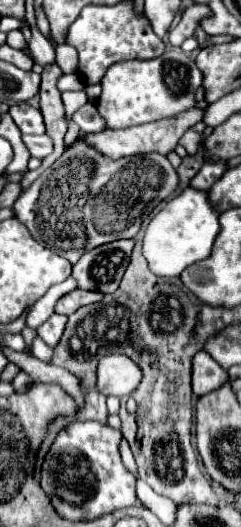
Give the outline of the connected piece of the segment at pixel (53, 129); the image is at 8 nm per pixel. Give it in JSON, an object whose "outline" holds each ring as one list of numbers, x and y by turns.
{"outline":[[57,63,47,65,41,73,41,113,45,117,45,125,47,125,47,135,53,139,55,143,55,151,43,159,41,167,35,171,27,171,21,185,23,189,27,189,47,167,51,167,65,151,63,147,63,137,67,133,67,125,65,125,65,109,63,109,63,101,61,101,61,91,57,89,57,79,63,75,63,71,59,69]]}

